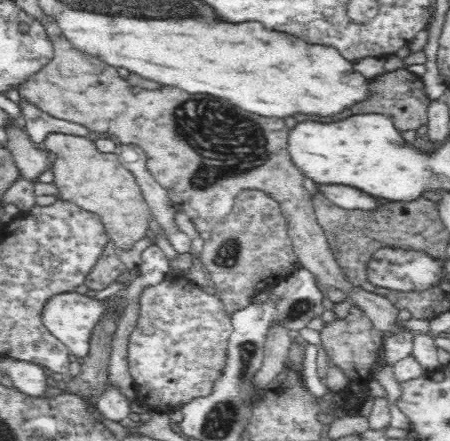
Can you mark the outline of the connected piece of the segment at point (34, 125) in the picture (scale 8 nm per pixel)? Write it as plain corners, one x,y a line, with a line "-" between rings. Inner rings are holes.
20,100
18,107
22,112
21,117
24,118
24,122
22,122
24,131
36,144
44,142
47,135
51,133
63,133
80,137
86,137
89,133
85,126
50,116
39,108
27,104
25,100

